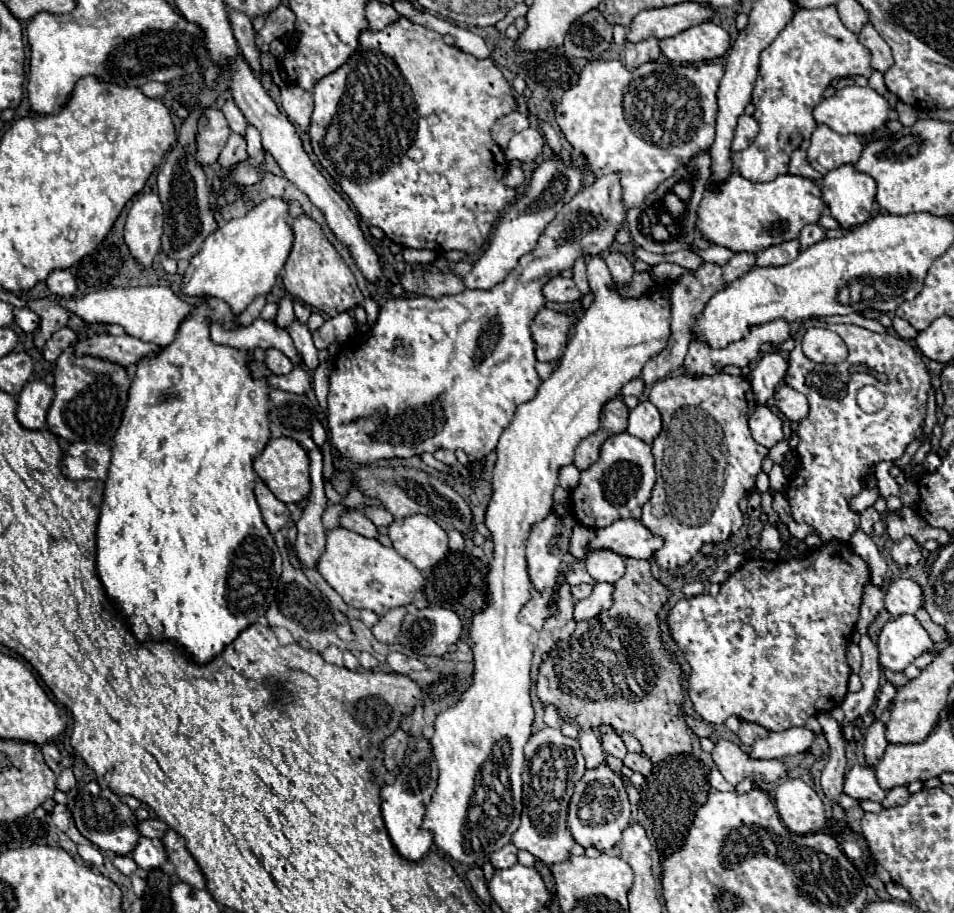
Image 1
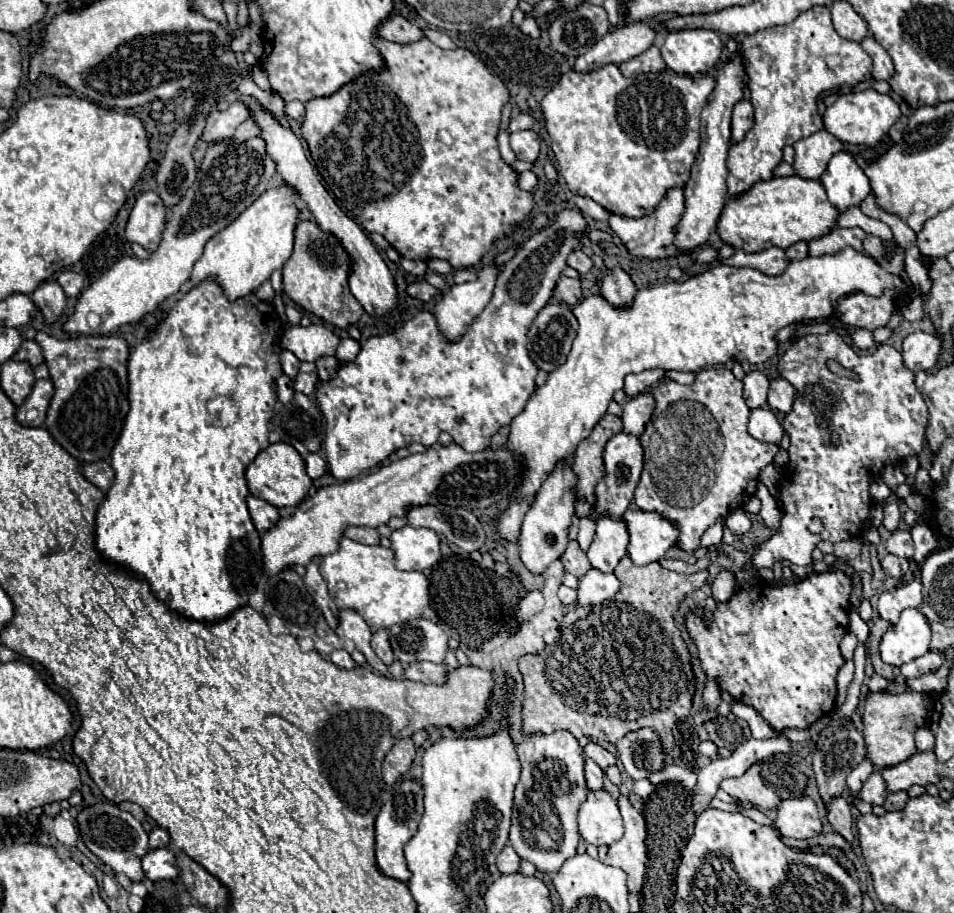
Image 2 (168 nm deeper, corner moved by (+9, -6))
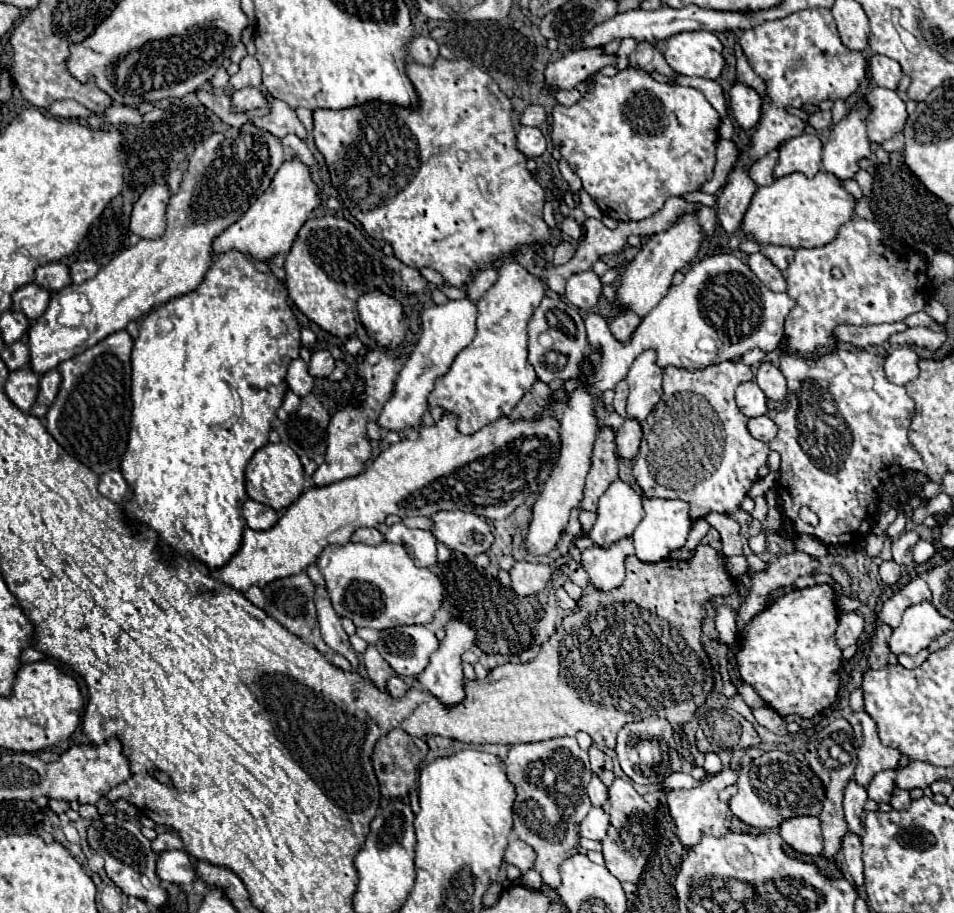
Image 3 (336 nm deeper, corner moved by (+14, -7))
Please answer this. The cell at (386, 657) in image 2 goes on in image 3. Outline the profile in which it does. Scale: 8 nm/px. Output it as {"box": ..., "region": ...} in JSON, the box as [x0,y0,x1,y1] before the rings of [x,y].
{"box":[364,645,394,691],"region":[[[370,645],[366,649],[364,665],[366,665],[366,673],[368,673],[368,679],[372,681],[372,685],[376,685],[380,691],[386,691],[386,681],[394,675],[394,671],[390,669],[390,665],[386,665],[386,661],[380,657],[380,653],[374,649],[374,645]]]}

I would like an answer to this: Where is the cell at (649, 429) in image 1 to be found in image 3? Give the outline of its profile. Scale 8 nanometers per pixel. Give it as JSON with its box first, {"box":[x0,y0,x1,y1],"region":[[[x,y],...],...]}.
{"box":[626,349,664,421],"region":[[[646,349],[636,357],[626,377],[630,385],[626,405],[628,417],[634,417],[638,421],[644,421],[648,417],[652,407],[662,397],[662,373],[664,369],[658,367],[654,349]]]}

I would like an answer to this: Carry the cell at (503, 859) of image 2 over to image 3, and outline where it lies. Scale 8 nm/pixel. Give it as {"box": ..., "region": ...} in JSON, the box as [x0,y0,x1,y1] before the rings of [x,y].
{"box":[504,839,536,873],"region":[[[514,839],[514,841],[508,843],[508,849],[506,849],[506,853],[504,853],[504,859],[506,859],[506,863],[516,865],[516,867],[520,867],[522,873],[526,873],[528,869],[532,869],[534,859],[536,859],[536,853],[534,853],[534,849],[532,849],[528,843],[524,843],[522,839]]]}

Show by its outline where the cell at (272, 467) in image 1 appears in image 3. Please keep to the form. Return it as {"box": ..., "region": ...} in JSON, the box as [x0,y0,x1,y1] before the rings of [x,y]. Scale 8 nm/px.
{"box":[246,443,306,511],"region":[[[268,443],[262,449],[254,453],[246,467],[246,493],[250,499],[264,503],[276,511],[286,509],[292,505],[306,487],[306,477],[304,477],[304,467],[294,453],[294,449],[286,443]]]}

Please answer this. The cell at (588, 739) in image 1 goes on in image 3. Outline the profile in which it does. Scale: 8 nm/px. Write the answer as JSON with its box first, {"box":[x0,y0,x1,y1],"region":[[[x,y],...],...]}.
{"box":[588,775,608,807],"region":[[[594,775],[588,785],[588,797],[594,807],[604,807],[608,801],[608,787]]]}

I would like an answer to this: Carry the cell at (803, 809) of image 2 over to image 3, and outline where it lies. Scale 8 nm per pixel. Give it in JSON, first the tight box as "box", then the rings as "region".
{"box":[780,817,822,857],"region":[[[794,817],[780,825],[780,837],[798,853],[818,857],[822,853],[822,829],[816,817]]]}

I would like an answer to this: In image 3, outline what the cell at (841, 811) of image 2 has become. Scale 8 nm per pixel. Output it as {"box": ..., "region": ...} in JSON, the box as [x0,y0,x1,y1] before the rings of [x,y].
{"box":[842,833,864,889],"region":[[[848,833],[842,841],[842,853],[848,865],[848,871],[856,883],[856,887],[860,889],[864,885],[864,873],[862,873],[862,845],[860,845],[860,837]]]}

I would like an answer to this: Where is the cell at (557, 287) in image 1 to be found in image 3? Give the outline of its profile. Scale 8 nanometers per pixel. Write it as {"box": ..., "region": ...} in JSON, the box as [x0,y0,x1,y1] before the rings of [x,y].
{"box":[566,271,602,309],"region":[[[582,271],[582,273],[574,273],[568,279],[566,285],[566,299],[580,307],[580,309],[590,309],[598,303],[602,293],[602,281],[594,271]]]}

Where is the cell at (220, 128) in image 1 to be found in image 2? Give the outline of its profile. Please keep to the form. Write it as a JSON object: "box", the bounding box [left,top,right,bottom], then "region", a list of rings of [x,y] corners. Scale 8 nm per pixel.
{"box":[203,100,249,144],"region":[[[243,100],[231,104],[225,112],[213,112],[207,118],[207,130],[203,134],[203,140],[207,144],[227,142],[233,136],[235,128],[241,122],[245,122],[247,118],[249,118],[249,112],[247,112],[247,106]]]}

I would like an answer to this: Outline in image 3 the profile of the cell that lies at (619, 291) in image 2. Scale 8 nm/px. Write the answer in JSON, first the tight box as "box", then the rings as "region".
{"box":[608,311,640,343],"region":[[[624,311],[624,313],[618,313],[618,317],[612,317],[608,323],[610,323],[610,331],[616,337],[616,341],[626,343],[626,341],[630,341],[632,333],[640,325],[640,317],[636,313]]]}

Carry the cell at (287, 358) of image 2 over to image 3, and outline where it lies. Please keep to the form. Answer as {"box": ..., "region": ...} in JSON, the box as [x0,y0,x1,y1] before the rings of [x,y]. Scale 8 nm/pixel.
{"box":[286,357,314,397],"region":[[[300,357],[294,359],[288,367],[288,375],[286,375],[286,381],[288,381],[288,387],[292,393],[296,393],[298,397],[304,397],[312,391],[314,387],[314,379],[310,377],[308,373],[308,363],[302,361]]]}

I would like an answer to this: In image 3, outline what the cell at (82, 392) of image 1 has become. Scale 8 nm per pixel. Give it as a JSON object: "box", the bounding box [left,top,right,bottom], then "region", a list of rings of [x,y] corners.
{"box":[46,329,132,475],"region":[[[126,329],[116,331],[86,349],[80,355],[58,365],[62,373],[62,385],[56,401],[46,413],[46,429],[64,447],[68,455],[102,475],[112,469],[120,469],[120,461],[126,451],[128,431],[132,421],[130,401],[130,353],[132,337]]]}

